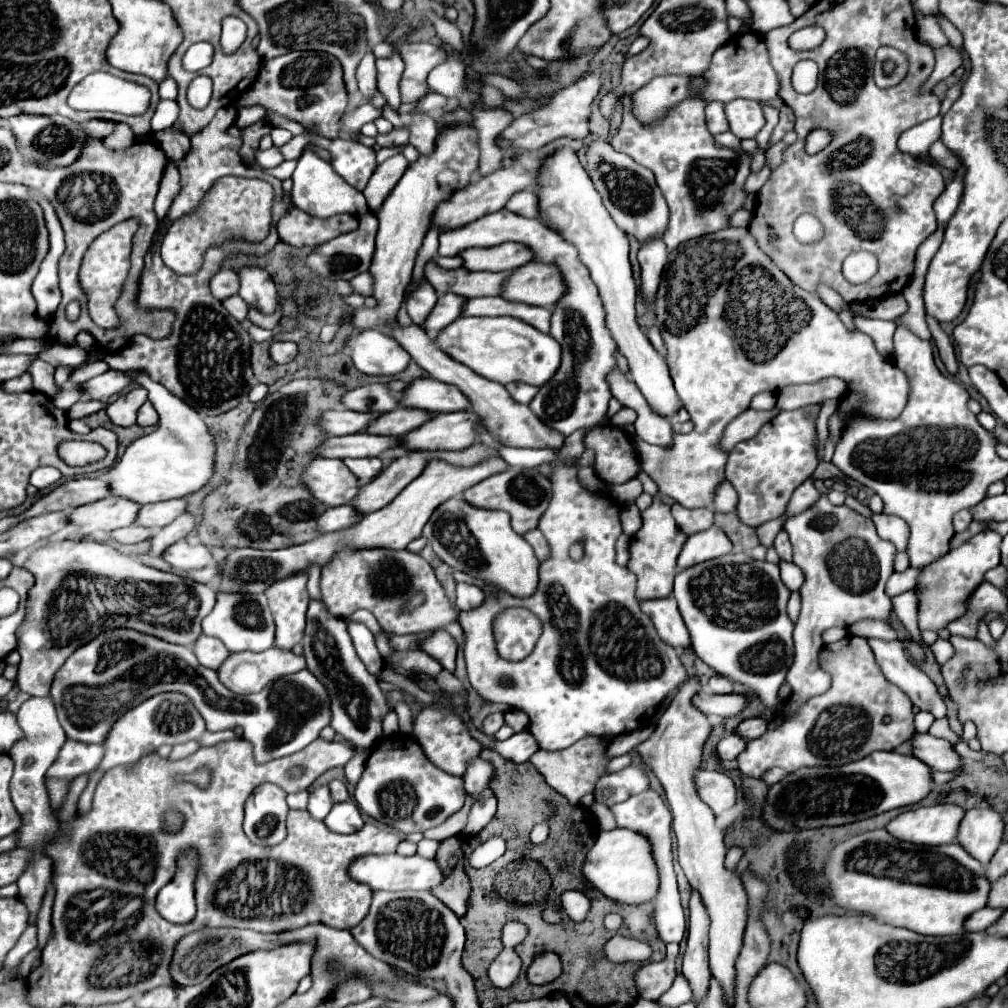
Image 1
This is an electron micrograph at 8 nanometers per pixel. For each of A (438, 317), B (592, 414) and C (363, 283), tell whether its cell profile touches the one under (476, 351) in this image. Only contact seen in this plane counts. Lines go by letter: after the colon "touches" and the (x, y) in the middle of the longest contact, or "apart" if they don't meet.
A: touches (446, 325)
B: touches (561, 358)
C: apart

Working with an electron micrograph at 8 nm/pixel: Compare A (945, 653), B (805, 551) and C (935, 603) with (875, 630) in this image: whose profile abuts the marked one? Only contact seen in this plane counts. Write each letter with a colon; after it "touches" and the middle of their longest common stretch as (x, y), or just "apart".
A: apart
B: touches (866, 618)
C: apart

